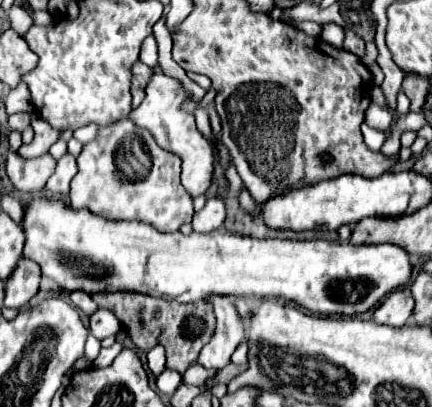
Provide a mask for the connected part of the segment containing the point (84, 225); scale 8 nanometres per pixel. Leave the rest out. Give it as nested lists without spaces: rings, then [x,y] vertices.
[[[33,199],[27,203],[21,219],[25,233],[23,257],[41,267],[43,277],[53,279],[65,291],[85,291],[89,295],[103,291],[133,291],[167,301],[195,303],[211,295],[231,297],[283,297],[319,315],[361,315],[375,307],[387,293],[407,283],[411,263],[407,253],[397,245],[353,245],[331,243],[323,239],[295,241],[295,239],[253,239],[233,235],[225,229],[211,233],[159,233],[147,223],[139,221],[111,221],[99,217],[89,209],[69,209],[65,201]]]

